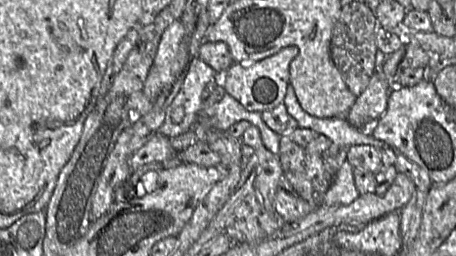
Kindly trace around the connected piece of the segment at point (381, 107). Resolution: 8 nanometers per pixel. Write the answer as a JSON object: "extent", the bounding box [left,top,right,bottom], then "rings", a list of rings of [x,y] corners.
{"extent":[344,69,392,128],"rings":[[[378,69],[344,118],[355,128],[361,128],[367,123],[375,123],[386,111],[392,90],[391,84]]]}

